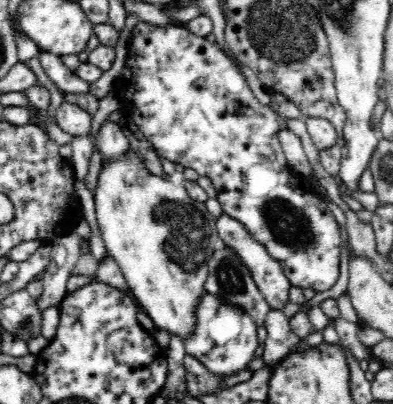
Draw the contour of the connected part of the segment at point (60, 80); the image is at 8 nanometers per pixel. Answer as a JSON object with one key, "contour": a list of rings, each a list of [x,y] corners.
{"contour":[[[39,49],[37,55],[41,65],[45,70],[45,74],[49,76],[51,82],[57,85],[58,89],[69,93],[89,93],[91,84],[83,81],[77,75],[74,75],[72,69],[67,67],[63,58],[45,50]]]}

